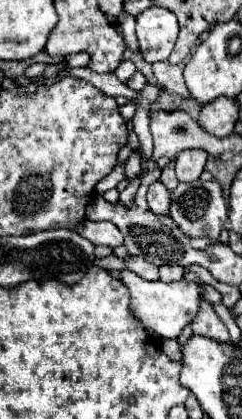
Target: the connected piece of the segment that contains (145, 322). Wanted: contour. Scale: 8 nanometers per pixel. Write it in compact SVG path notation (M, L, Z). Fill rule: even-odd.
M123 269L121 283L131 293L131 313L141 323L141 327L149 333L155 333L163 339L173 339L181 333L181 329L193 321L199 303L199 289L193 281L179 281L179 283L163 283L163 281L147 281L141 279L137 273Z

